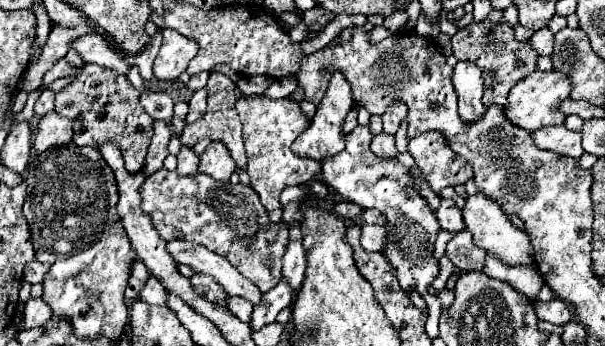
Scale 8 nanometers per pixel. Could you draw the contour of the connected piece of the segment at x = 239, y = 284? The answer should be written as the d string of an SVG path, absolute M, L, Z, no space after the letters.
M172 240L166 244L166 250L176 260L176 264L186 264L198 274L212 276L230 298L240 296L254 306L262 302L262 292L256 288L256 284L244 278L226 258L210 252L208 248L186 240Z

